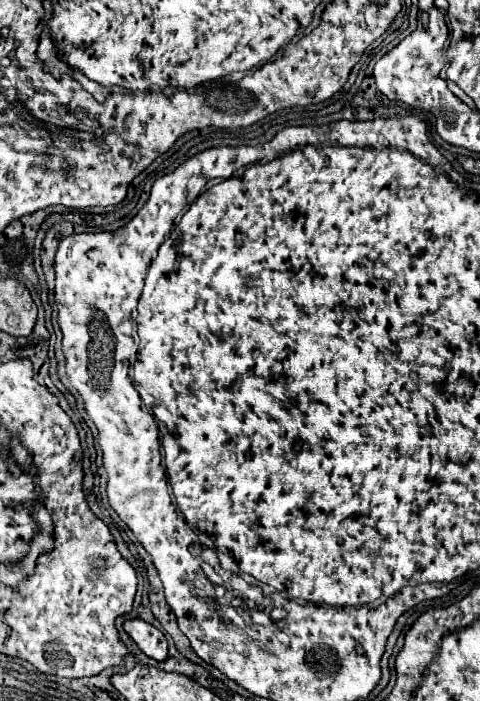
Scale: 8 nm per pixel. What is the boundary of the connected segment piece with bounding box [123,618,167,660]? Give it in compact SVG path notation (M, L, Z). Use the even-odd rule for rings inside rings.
M135 618L135 620L125 620L123 628L149 658L155 658L155 660L167 658L167 640L153 624L141 618Z

